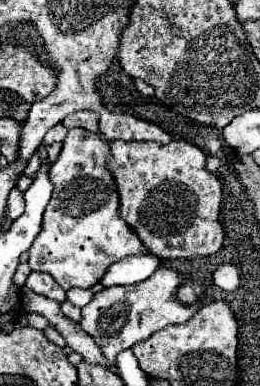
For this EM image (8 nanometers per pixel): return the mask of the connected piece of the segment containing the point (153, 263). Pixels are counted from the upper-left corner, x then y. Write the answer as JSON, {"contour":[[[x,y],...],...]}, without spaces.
{"contour":[[[131,255],[129,259],[113,263],[100,283],[104,287],[135,285],[151,277],[157,267],[159,267],[159,259],[155,255]]]}

